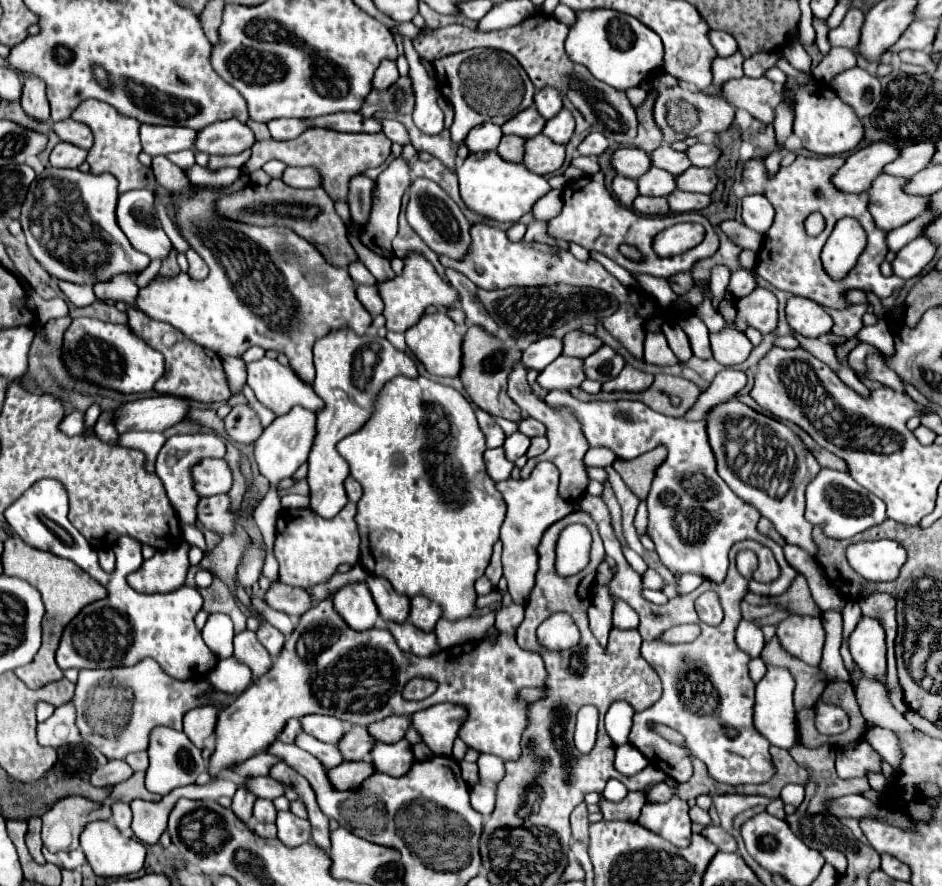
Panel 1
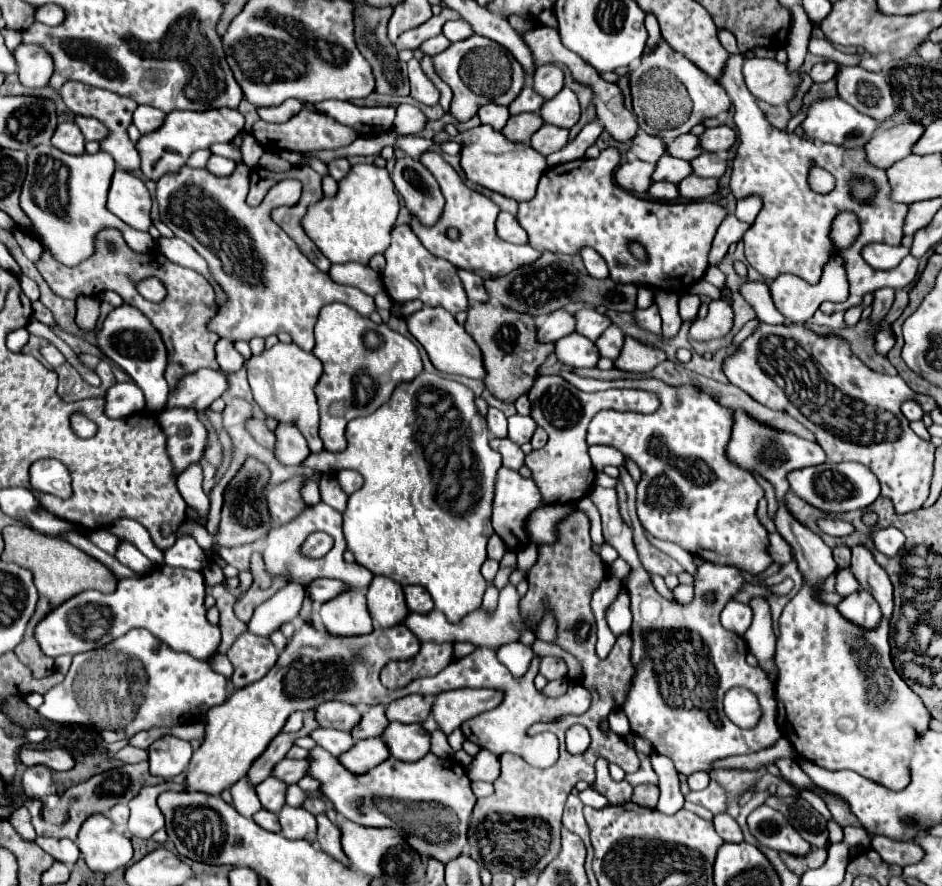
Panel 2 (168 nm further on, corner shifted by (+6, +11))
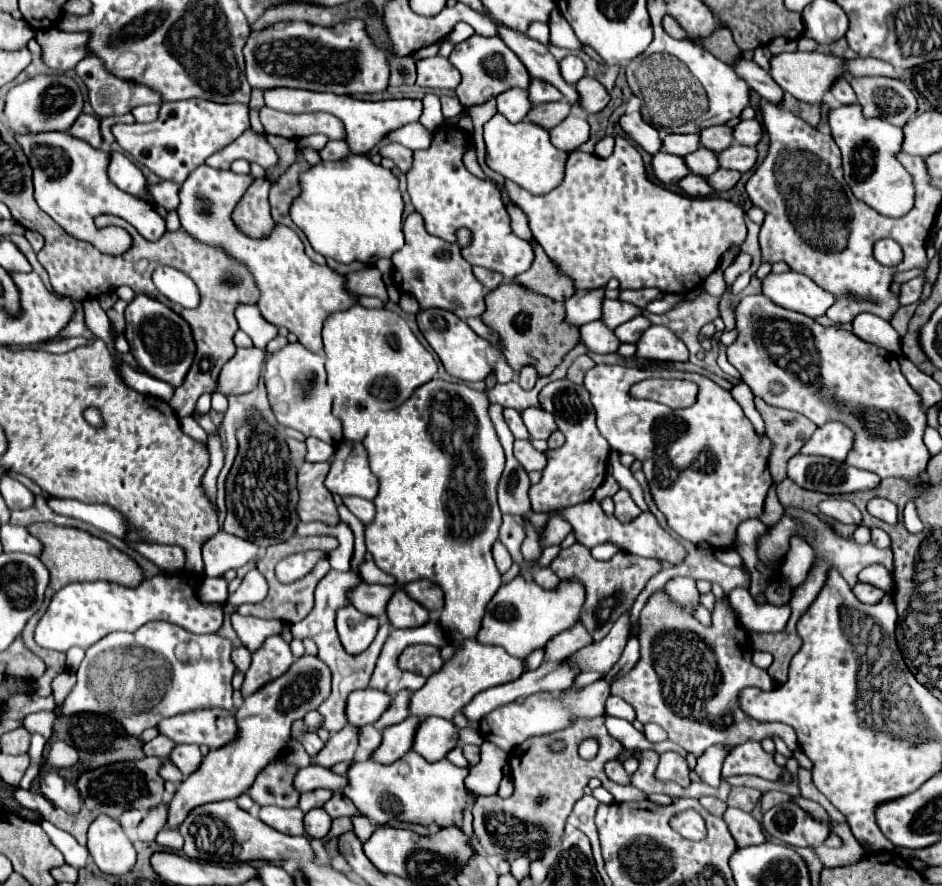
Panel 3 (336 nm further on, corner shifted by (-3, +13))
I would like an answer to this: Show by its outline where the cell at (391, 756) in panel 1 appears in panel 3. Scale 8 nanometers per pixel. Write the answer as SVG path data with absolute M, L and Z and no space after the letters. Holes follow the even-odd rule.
M442 717L424 719L416 731L414 751L426 761L440 761L458 745L458 729L452 721Z

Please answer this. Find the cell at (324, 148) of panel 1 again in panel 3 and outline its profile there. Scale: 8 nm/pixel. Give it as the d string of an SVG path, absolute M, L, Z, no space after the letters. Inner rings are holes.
M262 107L260 121L262 121L266 133L280 135L286 139L302 139L302 137L314 135L314 133L324 133L330 139L344 139L342 121L334 119L332 115L326 115L326 113L292 115L292 113L274 111L270 107Z

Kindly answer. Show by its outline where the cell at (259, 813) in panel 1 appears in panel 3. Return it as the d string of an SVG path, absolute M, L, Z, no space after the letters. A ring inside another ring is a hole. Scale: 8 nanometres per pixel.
M308 765L304 769L298 771L296 779L294 779L294 787L298 787L298 791L314 791L314 789L330 789L330 791L338 791L342 787L346 787L348 777L346 775L338 775L328 767L322 765Z

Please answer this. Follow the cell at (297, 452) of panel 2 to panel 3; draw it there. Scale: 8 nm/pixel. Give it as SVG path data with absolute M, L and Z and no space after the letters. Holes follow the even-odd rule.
M308 437L306 445L308 445L306 461L328 461L334 455L334 447L328 445L328 443L322 443L320 439Z

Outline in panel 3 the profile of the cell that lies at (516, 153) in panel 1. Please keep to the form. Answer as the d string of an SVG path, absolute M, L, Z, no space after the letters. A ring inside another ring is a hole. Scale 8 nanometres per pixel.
M568 101L542 103L542 105L534 105L526 119L532 121L532 123L540 123L546 129L552 129L552 127L556 127L558 123L562 123L568 117L570 109L572 109L572 105Z

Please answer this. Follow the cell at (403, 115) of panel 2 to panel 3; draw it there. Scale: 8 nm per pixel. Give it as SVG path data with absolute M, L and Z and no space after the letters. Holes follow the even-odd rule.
M428 93L428 95L422 99L422 103L424 103L424 113L422 113L422 117L420 117L420 123L422 123L424 127L428 127L430 131L434 131L434 129L444 121L442 111L440 111L440 99L438 99L438 95Z

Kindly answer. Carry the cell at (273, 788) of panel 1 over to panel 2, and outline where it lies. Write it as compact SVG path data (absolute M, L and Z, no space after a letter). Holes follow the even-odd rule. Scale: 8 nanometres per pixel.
M283 759L273 767L271 777L285 781L287 785L297 783L301 777L305 777L305 759L301 761L293 761L293 759Z

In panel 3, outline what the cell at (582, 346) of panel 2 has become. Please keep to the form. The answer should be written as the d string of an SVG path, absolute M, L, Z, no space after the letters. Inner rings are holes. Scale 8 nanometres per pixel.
M592 321L580 327L582 343L594 353L616 353L620 347L620 339L608 329L602 321Z

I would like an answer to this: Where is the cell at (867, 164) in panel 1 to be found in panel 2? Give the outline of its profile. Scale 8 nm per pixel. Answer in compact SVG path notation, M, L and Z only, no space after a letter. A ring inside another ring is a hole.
M903 123L891 129L877 129L865 143L867 161L879 169L887 169L911 153L911 145L921 137L923 127L917 123Z

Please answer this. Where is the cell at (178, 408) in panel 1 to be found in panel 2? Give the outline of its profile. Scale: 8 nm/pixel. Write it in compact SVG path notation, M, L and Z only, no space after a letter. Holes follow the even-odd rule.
M199 369L197 373L185 375L173 389L163 409L189 407L189 409L207 409L221 393L227 389L227 375L223 371Z

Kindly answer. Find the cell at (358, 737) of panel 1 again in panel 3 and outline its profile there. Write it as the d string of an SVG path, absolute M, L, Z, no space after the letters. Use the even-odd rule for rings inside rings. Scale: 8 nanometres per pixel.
M400 691L394 699L392 699L392 705L384 711L384 715L376 721L374 727L378 729L386 729L390 725L396 725L396 723L402 723L410 711L408 711L408 703L410 703L410 691Z

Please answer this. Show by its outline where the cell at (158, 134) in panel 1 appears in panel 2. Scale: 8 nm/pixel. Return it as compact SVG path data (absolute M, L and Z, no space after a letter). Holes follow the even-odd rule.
M139 105L133 113L133 125L141 131L141 135L149 135L165 123L165 113L161 109L153 109L149 105Z

